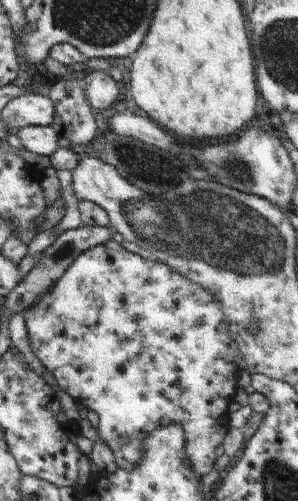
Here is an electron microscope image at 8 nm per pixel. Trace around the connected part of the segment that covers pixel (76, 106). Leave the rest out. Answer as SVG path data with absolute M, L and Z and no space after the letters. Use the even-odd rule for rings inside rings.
M55 78L55 84L49 88L47 96L55 108L55 118L51 128L69 140L69 144L89 144L95 138L95 112L89 106L85 92L75 78Z

